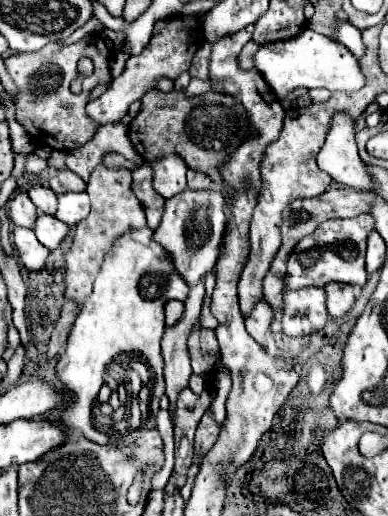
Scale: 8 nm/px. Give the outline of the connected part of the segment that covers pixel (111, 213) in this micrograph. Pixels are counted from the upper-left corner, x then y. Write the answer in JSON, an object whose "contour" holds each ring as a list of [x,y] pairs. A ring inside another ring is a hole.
{"contour":[[[100,162],[94,168],[94,172],[88,180],[88,188],[86,188],[90,202],[92,202],[92,210],[90,210],[88,218],[84,218],[76,224],[76,234],[74,234],[72,246],[66,254],[66,272],[64,272],[64,282],[66,282],[64,298],[66,300],[76,300],[82,304],[84,298],[92,292],[94,278],[96,278],[96,274],[102,266],[102,260],[104,260],[108,248],[112,246],[114,238],[118,238],[128,228],[146,226],[144,208],[138,202],[138,198],[132,194],[130,182],[132,182],[132,172],[128,168],[106,168],[104,162]]]}

